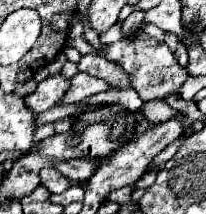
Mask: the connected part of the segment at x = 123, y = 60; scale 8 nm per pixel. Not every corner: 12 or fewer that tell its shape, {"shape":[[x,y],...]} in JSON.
{"shape":[[133,34],[105,46],[143,102],[189,76],[167,44]]}

